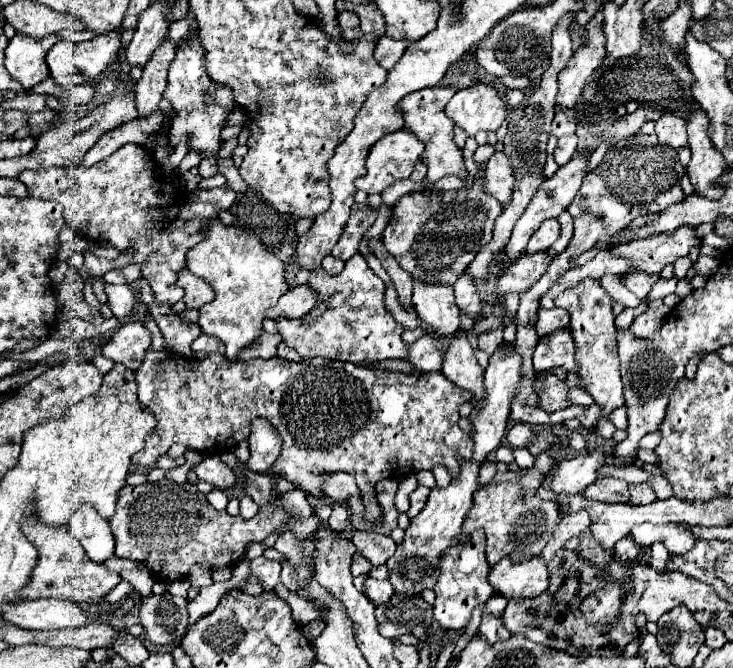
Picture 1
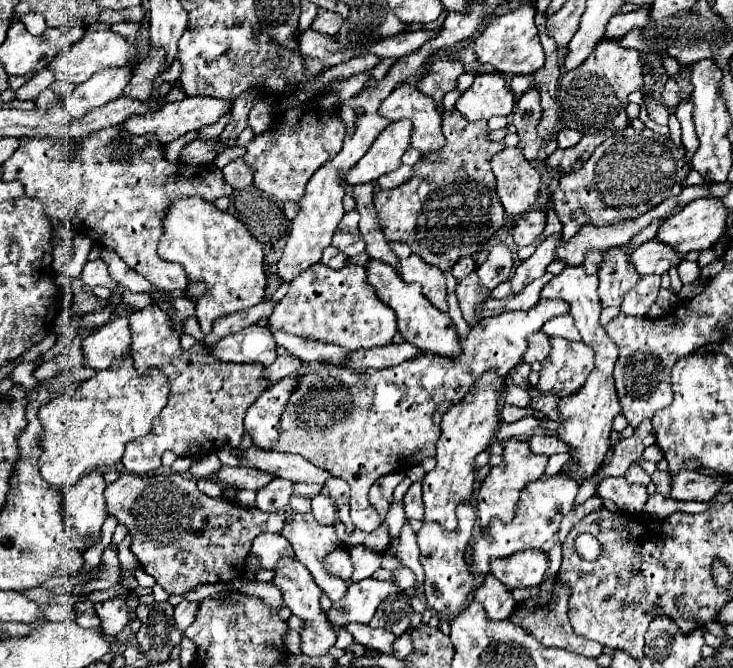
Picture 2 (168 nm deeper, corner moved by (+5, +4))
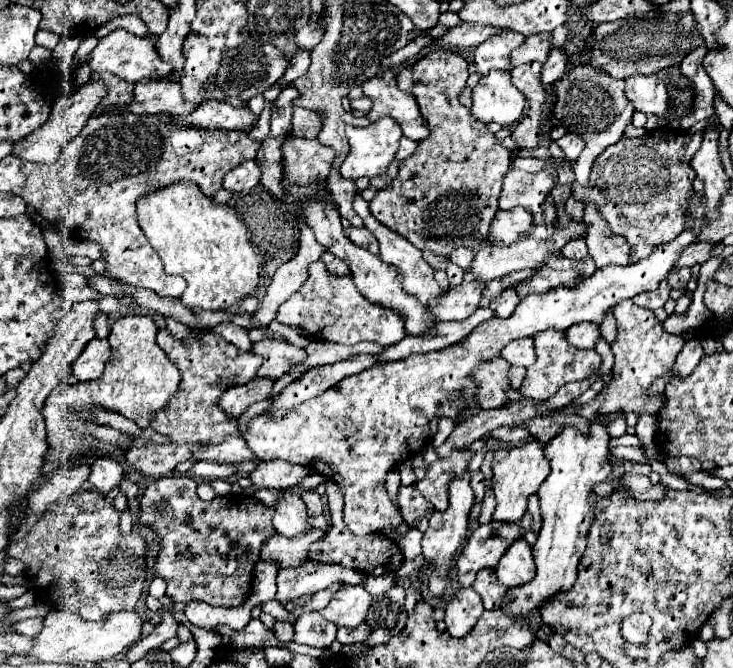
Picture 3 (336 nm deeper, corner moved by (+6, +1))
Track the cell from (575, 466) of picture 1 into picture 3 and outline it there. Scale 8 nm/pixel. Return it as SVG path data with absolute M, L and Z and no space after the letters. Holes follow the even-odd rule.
M527 513L517 525L509 523L489 523L479 525L465 543L465 549L455 561L457 581L469 587L475 581L479 569L495 567L509 545L521 537L521 529L531 529L531 515Z

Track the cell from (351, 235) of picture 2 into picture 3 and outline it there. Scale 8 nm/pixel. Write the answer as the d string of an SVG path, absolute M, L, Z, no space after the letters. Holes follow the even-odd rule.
M349 227L349 229L345 229L345 235L355 243L355 245L359 245L359 247L363 247L363 249L367 249L367 251L371 251L373 255L379 255L379 243L377 243L377 239L371 235L371 231L367 231L365 227Z

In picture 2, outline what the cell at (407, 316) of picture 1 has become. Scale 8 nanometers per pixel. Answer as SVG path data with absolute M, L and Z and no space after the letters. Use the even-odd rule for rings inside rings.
M372 260L368 266L368 282L374 286L378 298L386 302L398 316L398 330L402 332L406 342L416 344L422 352L444 356L444 358L456 358L460 354L460 338L456 332L456 326L452 318L440 310L436 310L422 294L420 284L406 284L394 268L388 264L380 264L380 260Z

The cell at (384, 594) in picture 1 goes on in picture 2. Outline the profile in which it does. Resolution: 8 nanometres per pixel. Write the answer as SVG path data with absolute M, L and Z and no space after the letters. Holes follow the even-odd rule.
M364 578L360 582L352 582L348 586L346 598L342 602L332 604L332 608L328 610L328 618L338 626L346 626L350 622L368 624L380 602L396 592L400 592L396 584L376 578Z

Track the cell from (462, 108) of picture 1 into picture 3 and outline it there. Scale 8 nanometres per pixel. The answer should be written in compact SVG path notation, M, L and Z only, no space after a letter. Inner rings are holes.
M491 71L487 77L481 77L477 87L473 89L473 107L471 113L483 121L483 123L499 123L499 125L513 125L521 119L525 109L525 97L523 93L511 83L509 71Z

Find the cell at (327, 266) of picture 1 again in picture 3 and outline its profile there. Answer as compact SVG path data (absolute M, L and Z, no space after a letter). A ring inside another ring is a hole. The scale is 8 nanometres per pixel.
M325 251L321 259L325 261L327 269L329 269L333 275L349 275L349 267L347 267L347 263L345 263L345 261L341 261L341 259L337 259L337 257L335 257L335 255L331 255L329 251Z

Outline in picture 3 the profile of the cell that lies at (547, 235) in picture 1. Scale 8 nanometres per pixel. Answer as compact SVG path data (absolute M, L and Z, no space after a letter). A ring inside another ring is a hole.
M513 207L509 211L499 209L499 215L495 215L491 221L489 241L493 245L507 247L515 243L519 239L519 233L527 231L531 225L533 225L533 219L523 207Z

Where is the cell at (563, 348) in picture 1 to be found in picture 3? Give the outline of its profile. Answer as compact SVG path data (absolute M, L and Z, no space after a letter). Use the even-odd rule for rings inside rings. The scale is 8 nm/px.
M515 339L511 343L507 343L507 347L503 347L503 351L499 353L503 359L507 359L511 365L515 367L529 367L531 363L535 363L535 347L533 347L533 339Z

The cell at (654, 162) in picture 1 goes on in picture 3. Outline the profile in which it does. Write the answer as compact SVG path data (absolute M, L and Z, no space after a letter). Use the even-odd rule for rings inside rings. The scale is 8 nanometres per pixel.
M667 131L665 139L657 139L655 133L647 133L645 137L639 137L639 139L623 137L615 145L607 147L607 151L603 155L599 155L599 159L593 163L589 187L581 187L579 183L571 185L571 191L577 199L595 201L599 205L601 215L609 221L611 231L617 235L623 235L627 239L627 243L631 243L633 253L630 263L647 257L657 245L675 239L679 233L686 229L687 216L694 219L706 217L705 204L694 194L693 187L691 187L695 175L689 165L693 155L699 151L701 141L703 141L703 131L697 131L697 133Z

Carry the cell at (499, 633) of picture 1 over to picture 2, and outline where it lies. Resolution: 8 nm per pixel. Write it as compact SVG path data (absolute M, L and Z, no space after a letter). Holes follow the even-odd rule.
M492 574L486 576L484 584L474 592L476 602L480 602L490 620L506 620L514 610L516 602L504 584L500 584Z

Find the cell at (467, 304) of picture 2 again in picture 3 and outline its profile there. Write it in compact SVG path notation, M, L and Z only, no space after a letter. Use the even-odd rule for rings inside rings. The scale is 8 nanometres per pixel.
M445 257L445 261L447 261L445 271L447 271L449 283L451 283L451 285L459 285L459 283L463 281L463 269L461 269L461 267L457 267L455 263L451 263L451 259L449 259L449 257Z

